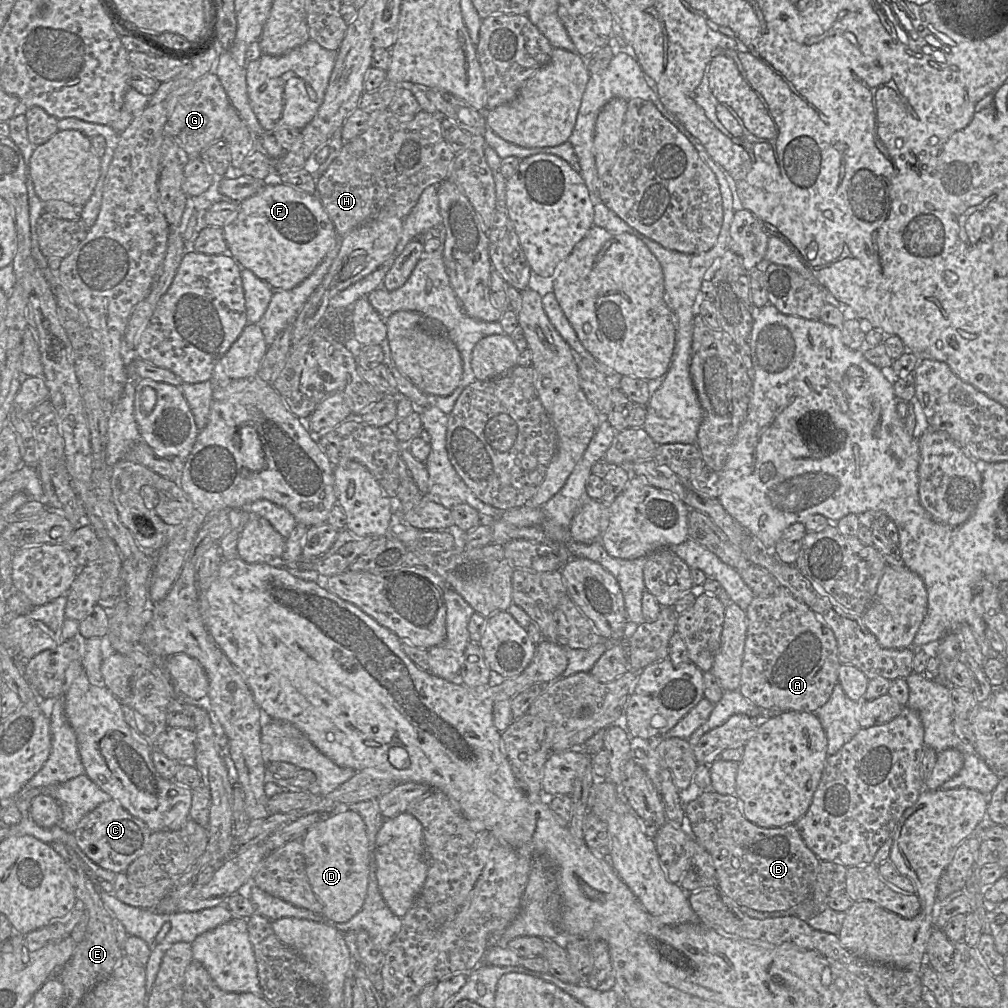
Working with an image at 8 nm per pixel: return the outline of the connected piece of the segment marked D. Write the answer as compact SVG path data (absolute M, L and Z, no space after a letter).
M347 807L326 815L302 837L306 873L311 888L323 906L322 915L344 923L362 908L369 883L369 842L361 815Z

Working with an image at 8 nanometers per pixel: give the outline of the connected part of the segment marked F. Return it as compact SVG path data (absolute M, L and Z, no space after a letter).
M271 180L253 196L240 203L240 210L229 224L223 227L227 253L240 264L266 282L272 290L288 290L307 278L324 259L339 237L333 222L316 194L310 194L280 181Z

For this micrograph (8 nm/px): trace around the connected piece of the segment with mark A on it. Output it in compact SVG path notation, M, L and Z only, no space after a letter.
M783 586L769 596L754 596L746 617L741 694L763 711L814 713L822 707L838 683L841 665L830 627Z

